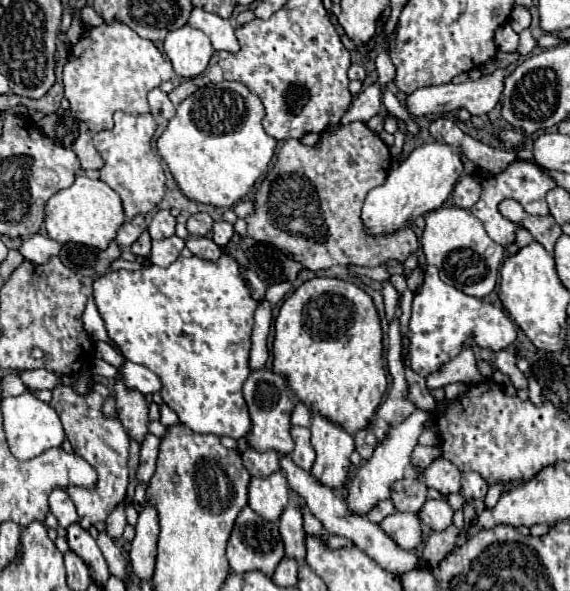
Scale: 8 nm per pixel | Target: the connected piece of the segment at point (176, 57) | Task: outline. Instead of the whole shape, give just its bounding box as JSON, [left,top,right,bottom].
[164,24,214,78]

